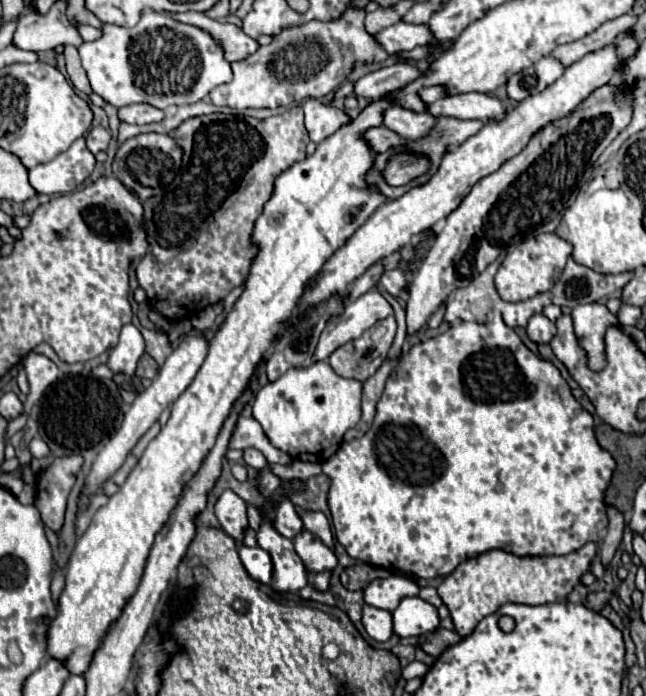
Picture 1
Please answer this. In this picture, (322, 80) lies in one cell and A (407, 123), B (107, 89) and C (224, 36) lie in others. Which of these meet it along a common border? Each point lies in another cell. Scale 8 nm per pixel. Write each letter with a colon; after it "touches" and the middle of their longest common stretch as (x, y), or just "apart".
A: apart
B: touches (225, 82)
C: touches (245, 56)

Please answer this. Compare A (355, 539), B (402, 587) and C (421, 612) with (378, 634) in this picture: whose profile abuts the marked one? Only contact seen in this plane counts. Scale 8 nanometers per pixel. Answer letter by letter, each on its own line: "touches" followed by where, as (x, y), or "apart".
A: apart
B: touches (377, 608)
C: touches (392, 622)

